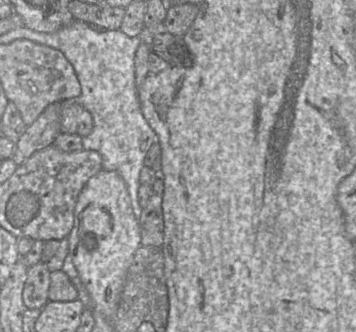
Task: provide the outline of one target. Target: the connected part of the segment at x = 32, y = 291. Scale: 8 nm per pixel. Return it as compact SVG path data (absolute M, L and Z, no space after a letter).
M42 261L28 268L23 288L23 302L27 309L42 309L48 302L50 273Z

